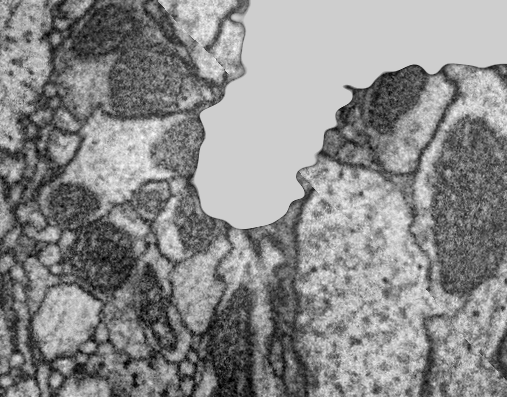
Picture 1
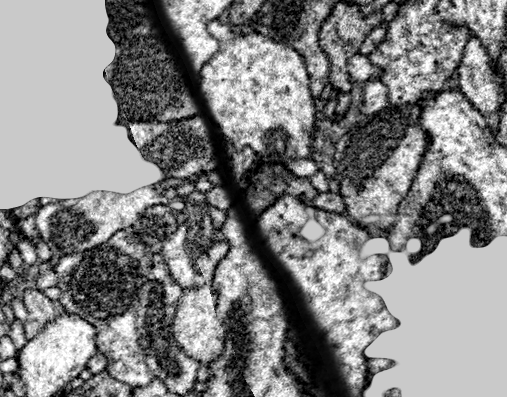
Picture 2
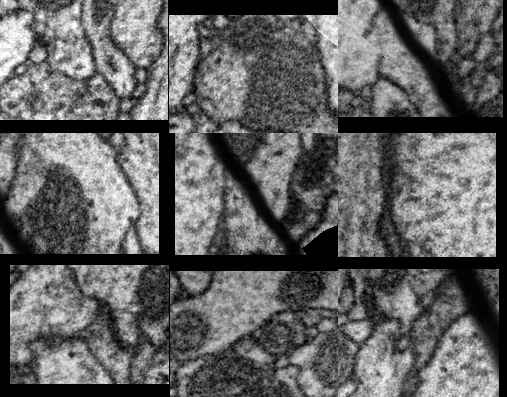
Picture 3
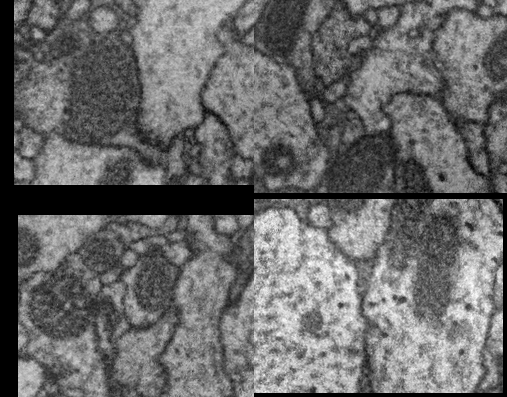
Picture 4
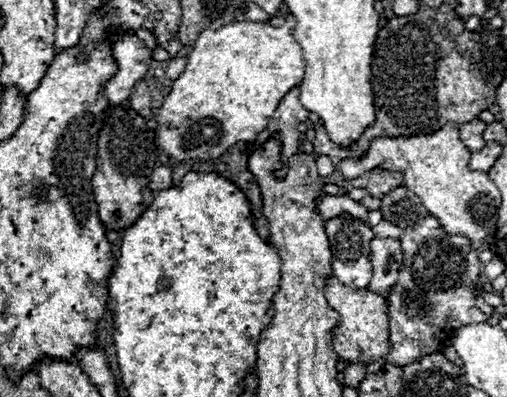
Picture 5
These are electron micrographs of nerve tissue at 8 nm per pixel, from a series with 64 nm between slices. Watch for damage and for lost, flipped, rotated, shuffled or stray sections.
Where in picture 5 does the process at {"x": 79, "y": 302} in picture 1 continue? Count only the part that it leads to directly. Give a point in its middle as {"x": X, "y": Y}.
{"x": 486, "y": 354}

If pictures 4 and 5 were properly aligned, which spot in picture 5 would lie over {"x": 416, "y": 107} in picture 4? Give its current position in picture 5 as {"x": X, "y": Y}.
{"x": 75, "y": 66}

